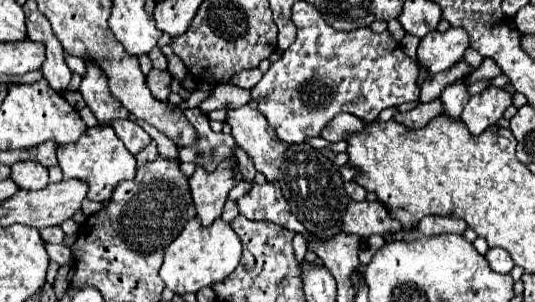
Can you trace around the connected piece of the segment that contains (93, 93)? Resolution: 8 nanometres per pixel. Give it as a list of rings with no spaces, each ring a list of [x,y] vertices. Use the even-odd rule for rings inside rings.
[[[87,61],[85,65],[87,65],[87,73],[81,81],[79,93],[83,95],[83,101],[99,119],[99,123],[107,125],[107,121],[113,119],[127,119],[129,111],[111,95],[105,73],[95,63]]]

